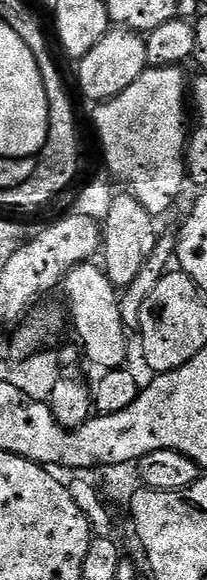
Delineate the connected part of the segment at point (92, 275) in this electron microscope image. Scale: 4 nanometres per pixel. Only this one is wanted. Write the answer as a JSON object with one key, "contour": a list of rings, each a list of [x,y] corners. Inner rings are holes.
{"contour":[[[93,262],[82,263],[69,271],[64,280],[66,303],[70,306],[70,319],[83,356],[90,358],[94,367],[102,367],[103,372],[116,371],[127,366],[126,354],[130,351],[128,333],[120,317],[119,288],[112,286],[105,271]]]}

